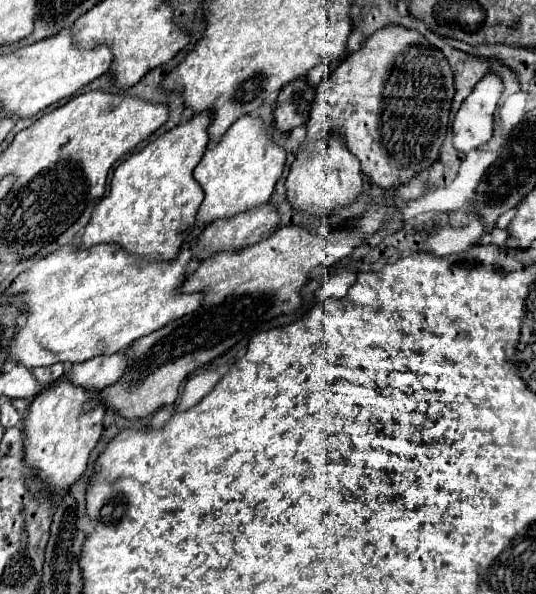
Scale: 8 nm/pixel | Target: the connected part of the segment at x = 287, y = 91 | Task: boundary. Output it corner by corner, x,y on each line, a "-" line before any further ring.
304,77
284,85
276,99
274,127
286,133
298,125
304,125
308,121
310,109
314,107
314,93
316,89
308,87

